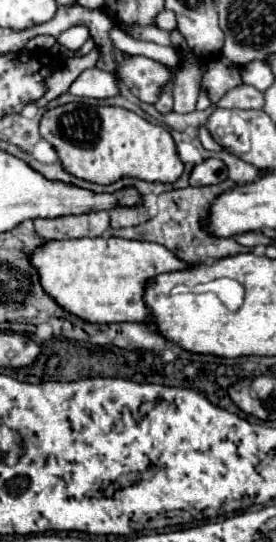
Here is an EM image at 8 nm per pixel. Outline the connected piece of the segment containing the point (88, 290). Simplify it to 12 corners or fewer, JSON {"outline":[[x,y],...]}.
{"outline":[[44,241],[42,289],[88,323],[148,321],[146,281],[188,267],[158,243]]}

